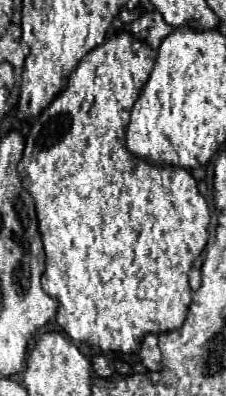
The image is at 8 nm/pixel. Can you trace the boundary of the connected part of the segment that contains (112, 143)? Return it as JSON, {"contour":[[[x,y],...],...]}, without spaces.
{"contour":[[[114,32],[108,36],[108,42],[100,44],[92,52],[88,52],[82,62],[76,66],[76,70],[70,74],[66,88],[52,100],[48,108],[42,110],[42,114],[32,122],[32,128],[26,136],[26,148],[24,156],[18,163],[17,169],[22,179],[22,186],[36,202],[36,216],[38,216],[38,230],[44,244],[46,254],[46,270],[42,274],[42,288],[48,296],[58,300],[58,312],[56,312],[56,324],[74,340],[82,342],[90,348],[100,350],[102,354],[108,352],[120,352],[120,354],[138,354],[142,340],[146,334],[164,334],[178,330],[188,314],[188,304],[192,300],[192,290],[188,286],[188,272],[194,264],[194,260],[200,256],[208,240],[208,227],[210,223],[210,212],[206,206],[206,200],[200,196],[196,188],[196,180],[192,174],[184,168],[174,166],[154,166],[148,164],[136,156],[132,156],[126,150],[126,126],[130,122],[130,110],[134,102],[138,100],[144,84],[148,82],[148,76],[152,74],[154,64],[154,52],[140,44],[138,40],[132,40],[126,32]]]}

